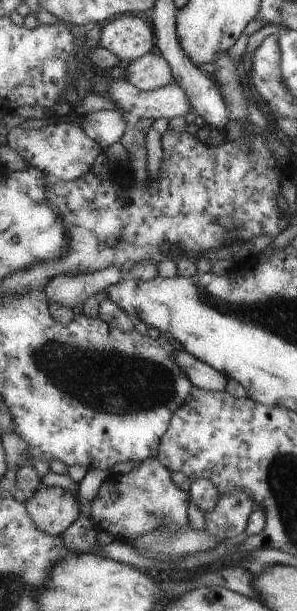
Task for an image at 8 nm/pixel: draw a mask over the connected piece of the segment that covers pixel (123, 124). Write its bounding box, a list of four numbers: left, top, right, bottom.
[82,108,130,148]

